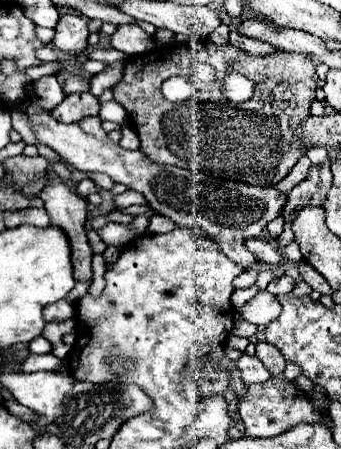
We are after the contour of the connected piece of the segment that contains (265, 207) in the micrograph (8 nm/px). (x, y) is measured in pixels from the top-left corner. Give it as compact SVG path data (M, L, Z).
M41 111L27 119L37 141L57 151L71 167L77 167L79 171L107 173L113 181L143 193L157 213L169 217L179 227L203 227L211 237L215 237L223 253L243 269L253 269L257 263L261 263L261 259L257 259L253 253L245 253L243 243L249 237L257 237L271 219L279 217L287 197L275 187L259 189L245 183L215 179L197 171L161 167L149 161L145 153L127 151L113 143L101 127L101 117L87 117L79 123L61 123L49 111Z

